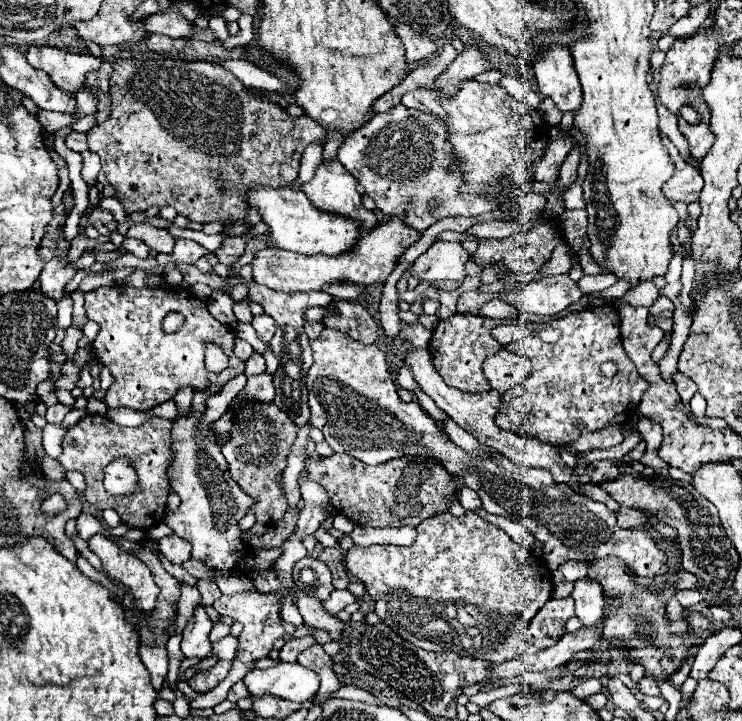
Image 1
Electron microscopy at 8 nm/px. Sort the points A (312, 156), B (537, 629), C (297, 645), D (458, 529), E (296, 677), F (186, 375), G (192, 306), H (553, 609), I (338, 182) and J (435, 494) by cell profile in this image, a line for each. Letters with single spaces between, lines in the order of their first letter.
A
B H
C
D
E
F G
I
J

